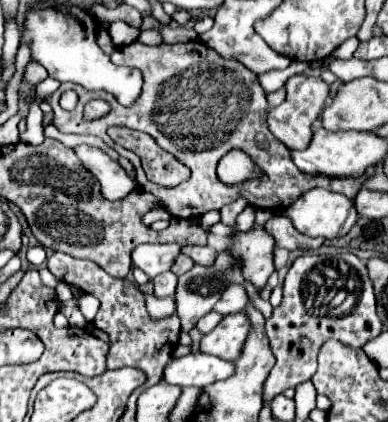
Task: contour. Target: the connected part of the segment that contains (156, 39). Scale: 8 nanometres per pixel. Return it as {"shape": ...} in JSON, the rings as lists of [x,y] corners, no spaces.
{"shape":[[[153,28],[141,32],[138,41],[149,46],[158,45],[163,42],[162,36],[157,28]]]}

